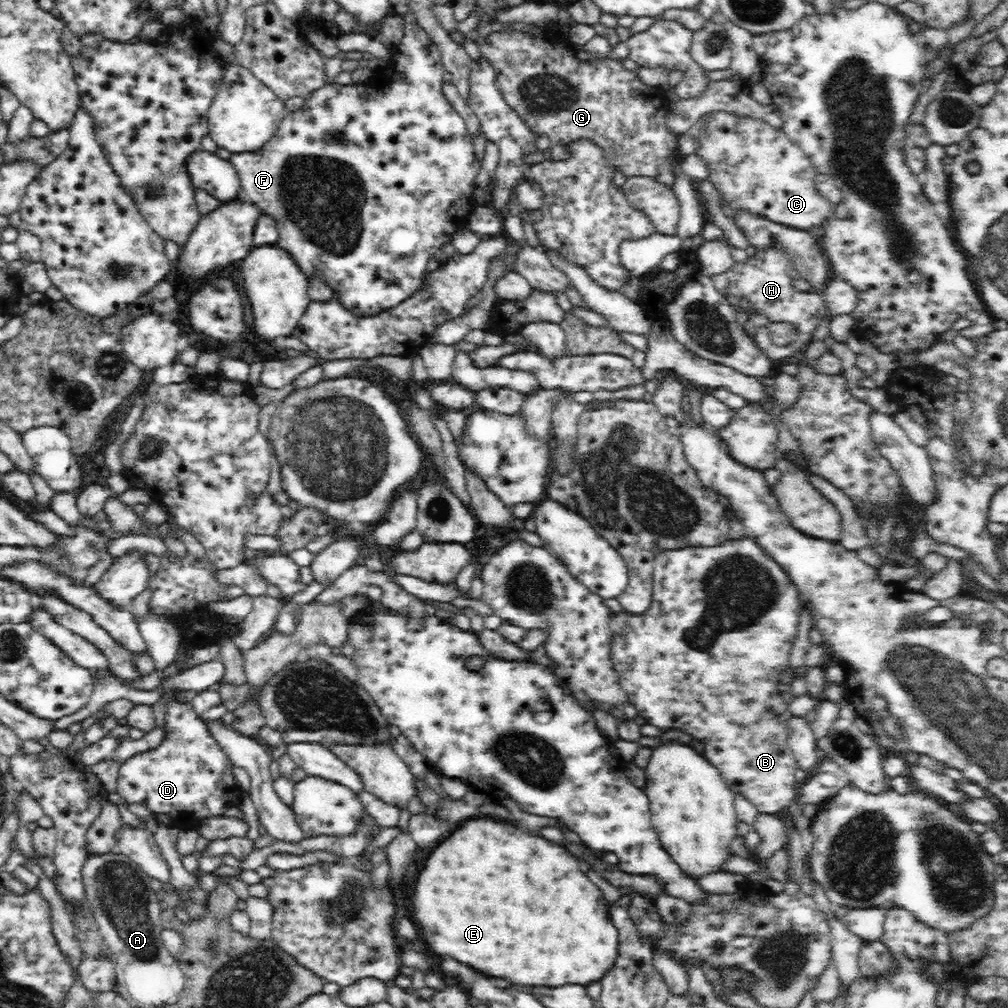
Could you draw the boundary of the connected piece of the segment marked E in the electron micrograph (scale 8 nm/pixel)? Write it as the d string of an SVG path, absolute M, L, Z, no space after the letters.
M468 820L464 822L446 842L442 842L430 858L426 860L424 870L420 872L414 888L414 920L420 928L424 928L424 938L430 948L452 960L468 964L488 976L506 978L512 984L526 984L526 986L564 986L564 984L590 984L600 980L604 974L614 968L620 956L619 932L614 926L613 917L610 918L610 906L606 904L604 894L600 888L578 868L578 862L566 852L566 848L556 846L540 836L530 836L516 826L494 822L494 820Z

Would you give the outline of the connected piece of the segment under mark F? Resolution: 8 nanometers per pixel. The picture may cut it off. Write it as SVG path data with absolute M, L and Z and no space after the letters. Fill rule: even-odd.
M412 12L403 16L403 19L405 20L405 33L401 38L401 43L394 47L392 56L394 64L402 64L406 66L404 70L410 70L408 92L402 92L404 86L394 82L394 88L388 86L382 90L382 100L380 100L376 96L370 96L362 86L340 85L333 81L325 81L322 86L308 92L303 106L300 106L298 110L287 112L286 116L280 120L274 136L266 144L258 150L232 152L228 159L237 172L241 194L247 200L255 202L265 214L274 216L277 220L279 239L276 244L287 248L287 251L296 259L296 263L300 264L300 269L304 271L304 274L322 275L332 291L340 295L342 303L360 314L374 314L374 312L398 305L421 286L422 275L426 273L427 263L431 256L439 247L450 242L454 232L466 226L467 216L471 207L474 206L472 196L472 190L475 188L474 179L481 166L481 159L476 156L473 137L468 132L464 118L456 112L442 93L441 85L445 69L438 46L428 37Z

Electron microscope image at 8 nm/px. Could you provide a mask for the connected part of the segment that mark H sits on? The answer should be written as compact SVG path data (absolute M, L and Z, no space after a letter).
M772 240L766 246L756 249L757 253L750 256L746 262L735 262L729 270L712 274L710 278L714 287L724 297L731 298L734 302L742 299L748 301L752 311L763 314L764 318L768 318L772 323L785 322L797 326L799 339L785 347L775 346L765 328L756 333L756 346L773 361L792 356L805 349L809 344L812 332L824 320L824 316L828 312L828 305L820 294L798 291L796 282L801 279L800 271L796 269L796 263L792 261L791 254L788 254L783 244Z

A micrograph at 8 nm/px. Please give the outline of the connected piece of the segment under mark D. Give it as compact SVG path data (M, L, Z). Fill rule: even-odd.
M172 698L168 700L165 710L165 726L163 740L147 753L139 753L119 766L118 794L128 803L140 804L152 813L167 813L170 816L190 815L204 819L224 815L224 810L238 807L245 791L239 788L234 778L232 763L220 746L213 740L198 717L193 706Z

